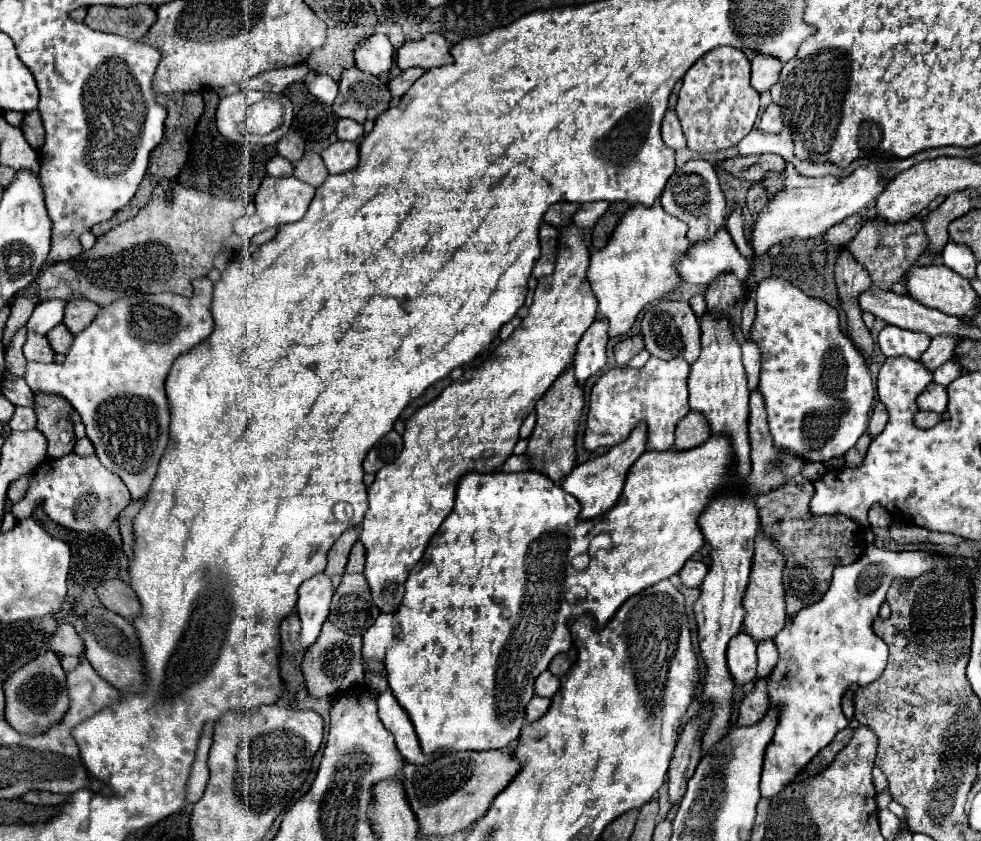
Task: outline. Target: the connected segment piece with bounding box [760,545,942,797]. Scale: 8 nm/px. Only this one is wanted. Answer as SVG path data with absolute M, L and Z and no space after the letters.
M868 545L856 563L836 567L826 595L816 605L802 609L776 635L774 641L780 659L770 675L768 695L782 711L764 755L762 797L774 797L790 785L812 757L848 725L840 707L848 685L866 685L882 675L888 661L888 645L872 631L872 623L878 617L892 579L916 579L940 565L940 559L942 555L930 551L896 553Z

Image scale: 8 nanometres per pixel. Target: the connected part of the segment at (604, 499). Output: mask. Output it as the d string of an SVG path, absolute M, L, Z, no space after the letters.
M638 425L624 443L620 443L620 445L612 447L608 453L592 457L586 463L576 465L572 469L572 473L562 481L562 489L566 493L574 495L580 501L580 505L582 505L580 519L582 521L590 521L590 519L602 517L606 511L610 511L618 503L618 499L622 495L622 487L624 487L624 481L626 481L626 475L628 475L628 469L632 467L632 463L644 451L646 451L646 425Z

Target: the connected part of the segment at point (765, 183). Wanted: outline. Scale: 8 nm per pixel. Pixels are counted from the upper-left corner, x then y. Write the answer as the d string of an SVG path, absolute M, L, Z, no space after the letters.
M780 171L780 173L766 173L764 179L760 181L760 185L764 187L764 191L768 195L776 195L778 191L784 189L784 171Z

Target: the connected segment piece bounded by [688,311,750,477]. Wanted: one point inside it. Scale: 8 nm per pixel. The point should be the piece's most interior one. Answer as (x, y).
(718, 387)

